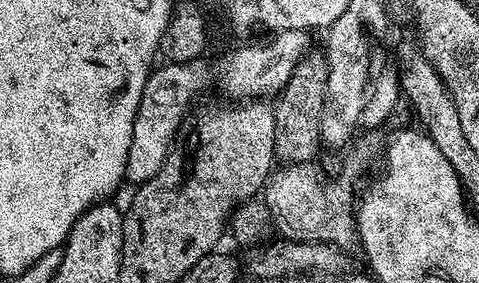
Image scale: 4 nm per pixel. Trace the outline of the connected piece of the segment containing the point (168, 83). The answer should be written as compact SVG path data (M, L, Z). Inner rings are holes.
M191 65L165 66L165 70L157 74L156 71L149 73L142 100L138 104L138 114L134 116L134 136L130 140L130 156L126 156L124 173L129 183L148 182L158 172L158 168L162 168L168 151L181 133L180 121L184 118L184 109L191 104L192 93L196 90L196 78L192 75Z

